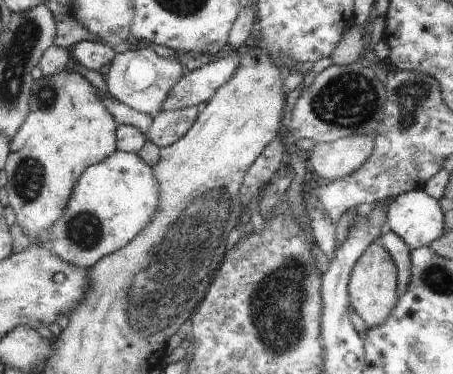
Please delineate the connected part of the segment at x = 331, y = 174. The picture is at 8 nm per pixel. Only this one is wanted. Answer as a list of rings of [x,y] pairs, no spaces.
[[[371,135],[341,137],[328,143],[316,142],[311,149],[308,166],[321,182],[331,182],[358,169],[372,148]]]

